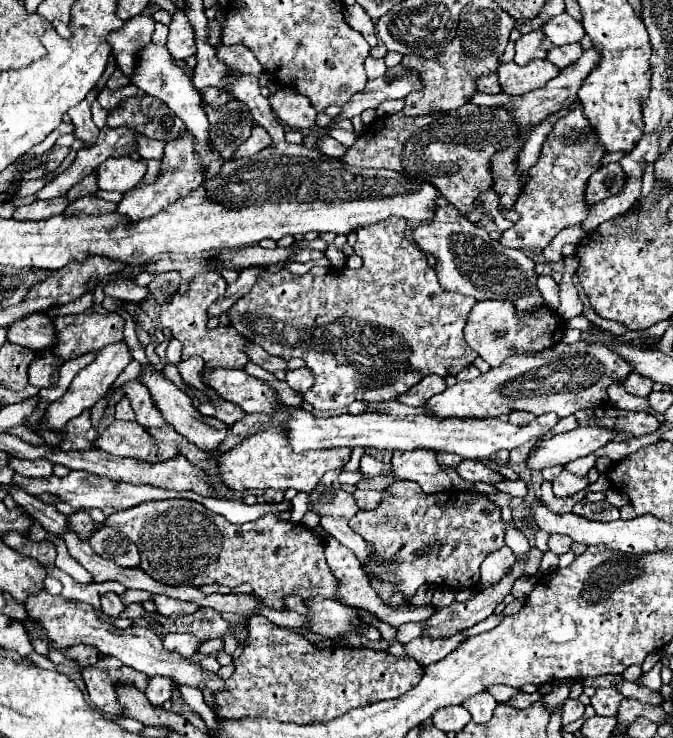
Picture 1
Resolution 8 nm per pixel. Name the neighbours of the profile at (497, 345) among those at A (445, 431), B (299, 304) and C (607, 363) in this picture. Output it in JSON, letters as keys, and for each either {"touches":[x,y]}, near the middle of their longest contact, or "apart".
{"A":"apart","B":{"touches":[463,332]},"C":{"touches":[527,353]}}

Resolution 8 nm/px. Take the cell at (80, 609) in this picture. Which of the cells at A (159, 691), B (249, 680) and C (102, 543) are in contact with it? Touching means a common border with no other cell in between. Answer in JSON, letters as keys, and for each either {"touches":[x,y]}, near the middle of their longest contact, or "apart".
{"A":{"touches":[164,676]},"B":{"touches":[221,688]},"C":"apart"}

